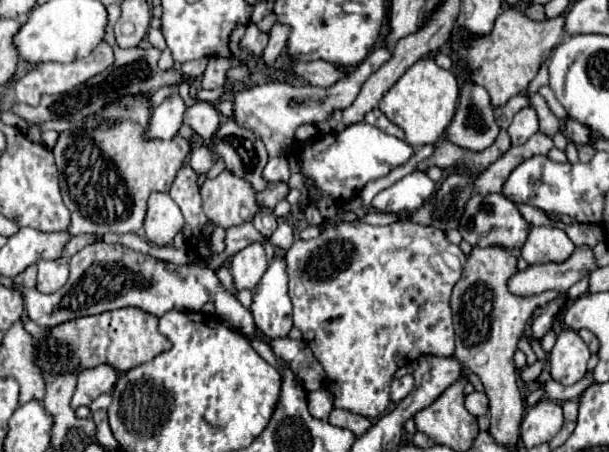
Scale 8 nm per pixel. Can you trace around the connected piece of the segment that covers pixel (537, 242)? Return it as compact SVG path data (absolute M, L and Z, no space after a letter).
M537 226L531 228L529 238L521 250L521 256L527 264L547 264L567 260L573 254L573 250L575 246L563 230Z

